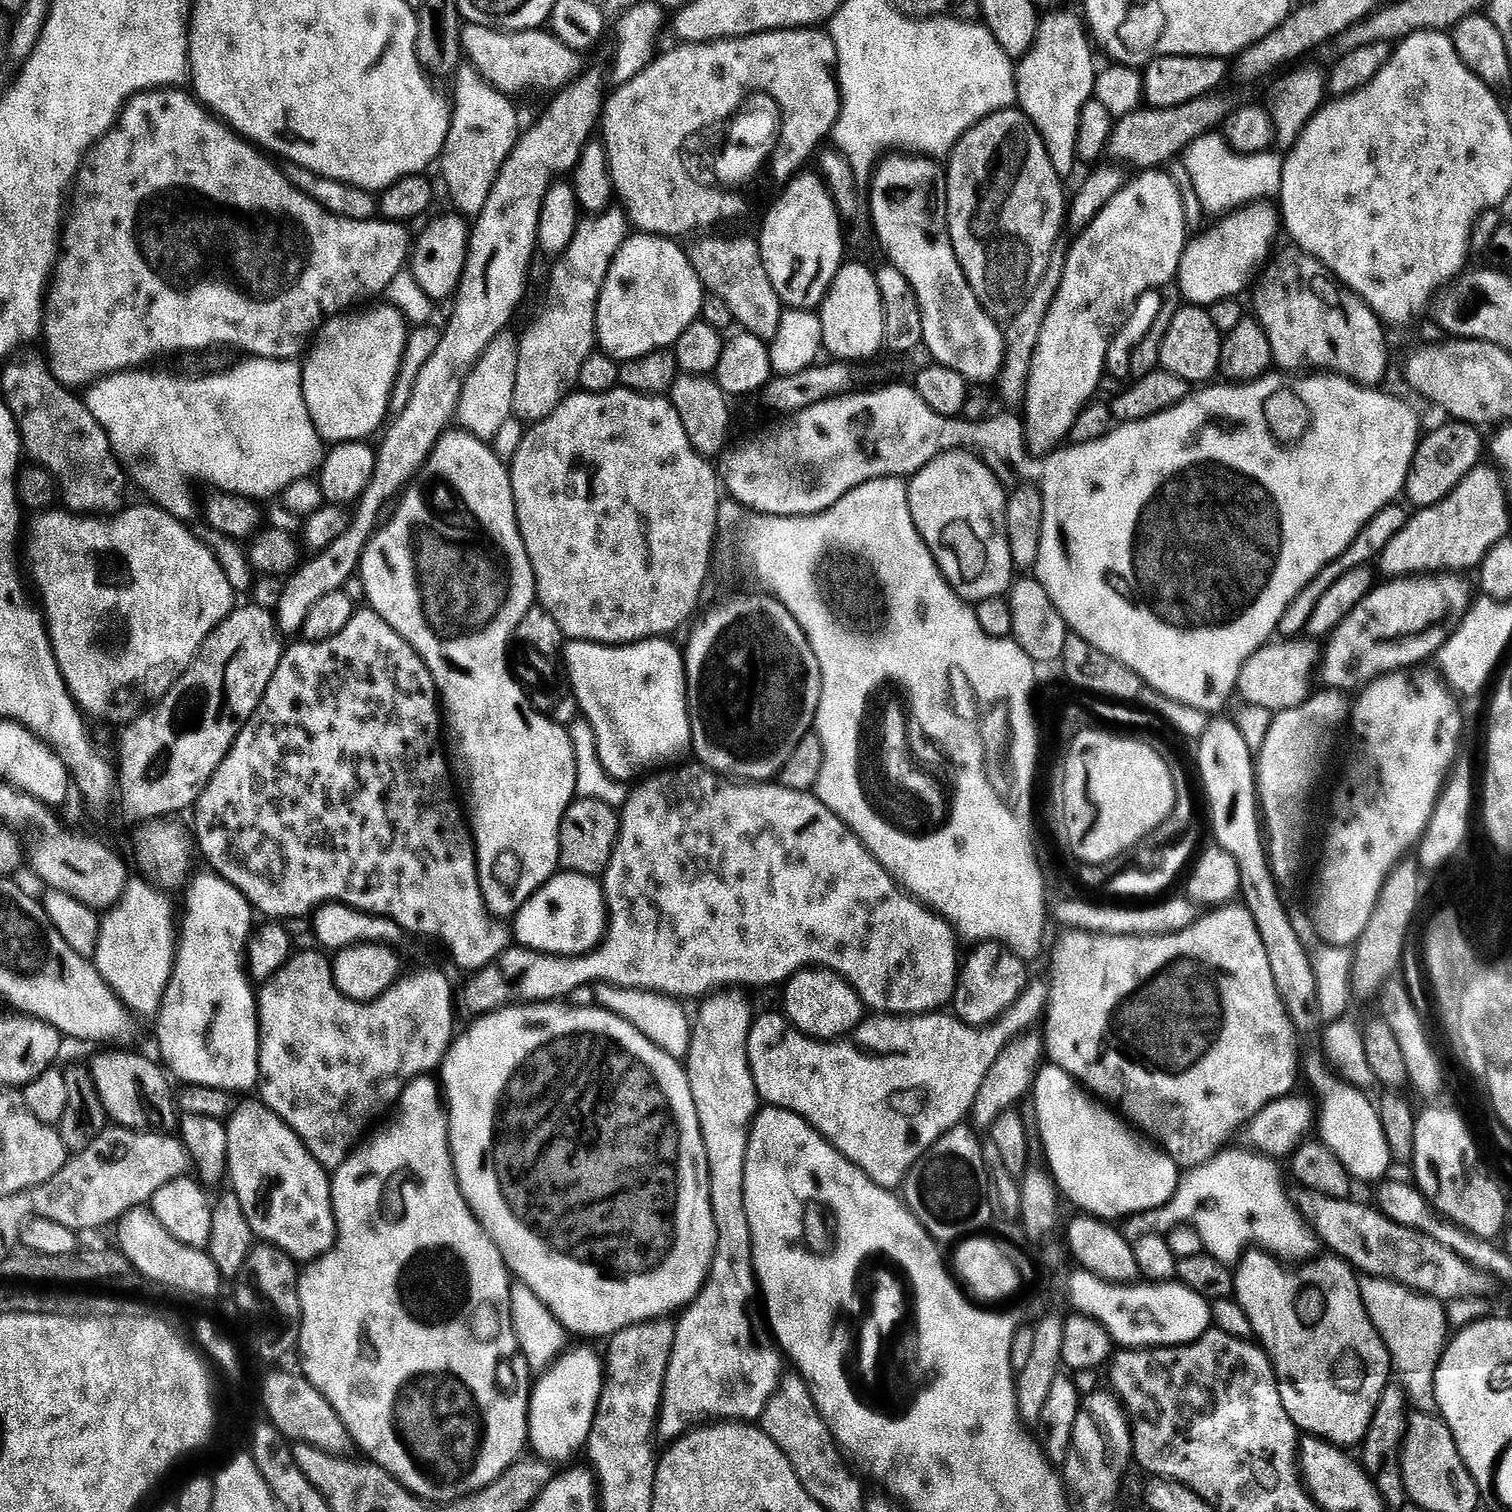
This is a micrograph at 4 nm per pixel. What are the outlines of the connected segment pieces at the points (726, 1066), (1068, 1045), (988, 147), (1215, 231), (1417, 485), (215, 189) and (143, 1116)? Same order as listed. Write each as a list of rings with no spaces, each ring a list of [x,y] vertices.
[[[721,990],[712,993],[699,1005],[700,1013],[694,1016],[692,1041],[686,1057],[690,1094],[694,1094],[694,1106],[698,1110],[698,1122],[706,1146],[710,1206],[714,1210],[718,1246],[702,1290],[692,1299],[691,1304],[679,1313],[675,1321],[676,1337],[666,1370],[660,1418],[656,1422],[659,1439],[664,1439],[664,1442],[679,1440],[701,1422],[759,1421],[770,1398],[776,1393],[786,1375],[785,1357],[766,1323],[766,1316],[758,1299],[756,1271],[752,1265],[750,1218],[746,1218],[748,1136],[752,1133],[752,1122],[762,1101],[756,1094],[754,1074],[748,1061],[748,1039],[754,1011],[752,1012],[744,996],[747,995],[740,990]]]
[[[1233,902],[1217,907],[1209,916],[1201,915],[1186,930],[1169,936],[1103,936],[1097,932],[1064,930],[1052,948],[1052,976],[1048,980],[1048,1006],[1042,1017],[1042,1035],[1047,1059],[1057,1064],[1066,1074],[1083,1084],[1087,1091],[1111,1106],[1129,1124],[1145,1137],[1151,1138],[1163,1148],[1177,1164],[1185,1169],[1197,1168],[1213,1160],[1229,1143],[1232,1135],[1239,1133],[1267,1104],[1289,1095],[1296,1084],[1296,1072],[1302,1068],[1302,1051],[1296,1045],[1298,1033],[1292,1023],[1292,1015],[1280,997],[1274,982],[1274,970],[1270,970],[1270,958],[1266,958],[1264,939],[1243,903]]]
[[[1016,106],[1004,108],[1000,112],[995,112],[994,115],[986,117],[985,120],[978,121],[954,146],[952,155],[947,157],[946,175],[948,177],[948,233],[952,239],[958,262],[962,266],[962,270],[970,282],[970,290],[974,290],[978,302],[992,315],[993,320],[1007,322],[1018,314],[1018,310],[1022,310],[1022,306],[1026,302],[1026,298],[1030,298],[1034,286],[1038,286],[1038,282],[1042,282],[1042,274],[1046,274],[1046,266],[1050,266],[1052,251],[1061,243],[1060,227],[1063,229],[1066,224],[1066,196],[1064,200],[1064,188],[1060,185],[1063,184],[1062,178],[1054,170],[1054,166],[1050,162],[1050,154],[1038,134],[1038,130],[1032,125],[1032,120]]]
[[[1257,202],[1219,217],[1213,228],[1205,227],[1196,234],[1201,236],[1193,235],[1184,245],[1180,263],[1178,287],[1181,297],[1192,306],[1211,306],[1239,297],[1239,292],[1248,283],[1251,285],[1262,266],[1269,263],[1281,220],[1279,211],[1271,203]]]
[[[1452,420],[1440,424],[1432,433],[1425,435],[1416,445],[1416,453],[1410,466],[1410,474],[1404,483],[1403,495],[1408,496],[1407,503],[1413,509],[1429,508],[1442,498],[1446,498],[1481,463],[1486,452],[1486,440],[1480,437],[1481,429],[1475,424],[1463,424],[1460,420]]]
[[[154,88],[150,92],[131,96],[120,112],[116,127],[111,128],[88,151],[80,166],[80,173],[76,175],[56,270],[46,293],[42,333],[43,343],[48,343],[46,359],[52,373],[58,382],[73,390],[91,386],[106,376],[115,376],[117,372],[139,369],[147,365],[144,364],[147,360],[164,356],[167,352],[204,354],[209,350],[224,350],[220,348],[241,348],[244,354],[252,358],[296,360],[305,355],[310,341],[325,322],[365,302],[383,297],[395,276],[405,271],[409,263],[410,236],[408,240],[408,232],[404,229],[407,227],[403,223],[383,218],[351,220],[328,212],[314,198],[294,187],[287,175],[279,172],[257,145],[241,138],[205,108],[195,95],[185,92],[180,88]]]
[[[116,1050],[105,1051],[108,1052],[105,1056],[98,1057],[90,1064],[98,1094],[106,1106],[111,1123],[122,1128],[133,1128],[136,1132],[175,1133],[178,1128],[178,1096],[175,1091],[172,1093],[173,1081],[169,1073],[148,1056],[112,1051]]]

